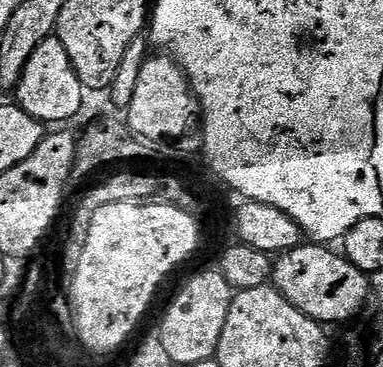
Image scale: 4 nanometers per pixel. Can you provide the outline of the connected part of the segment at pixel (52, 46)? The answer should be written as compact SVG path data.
M52 34L48 40L41 42L41 46L37 46L37 50L33 50L29 62L25 62L17 95L17 103L25 110L25 114L41 121L44 126L66 125L63 124L66 120L73 119L82 110L85 89L81 78L77 78L77 70L73 70L73 62L69 62L69 54L65 54L65 46L61 46L58 36Z

